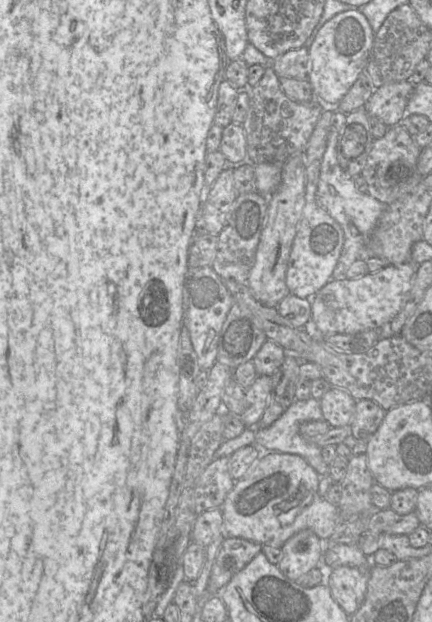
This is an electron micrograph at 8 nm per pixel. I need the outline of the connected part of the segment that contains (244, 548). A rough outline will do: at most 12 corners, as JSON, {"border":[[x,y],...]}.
{"border":[[226,537],[207,591],[218,595],[262,544]]}

